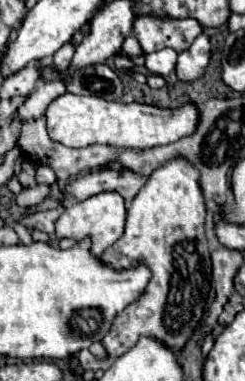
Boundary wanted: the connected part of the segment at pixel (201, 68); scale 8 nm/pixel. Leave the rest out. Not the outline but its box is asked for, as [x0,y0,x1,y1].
[175,34,211,82]

